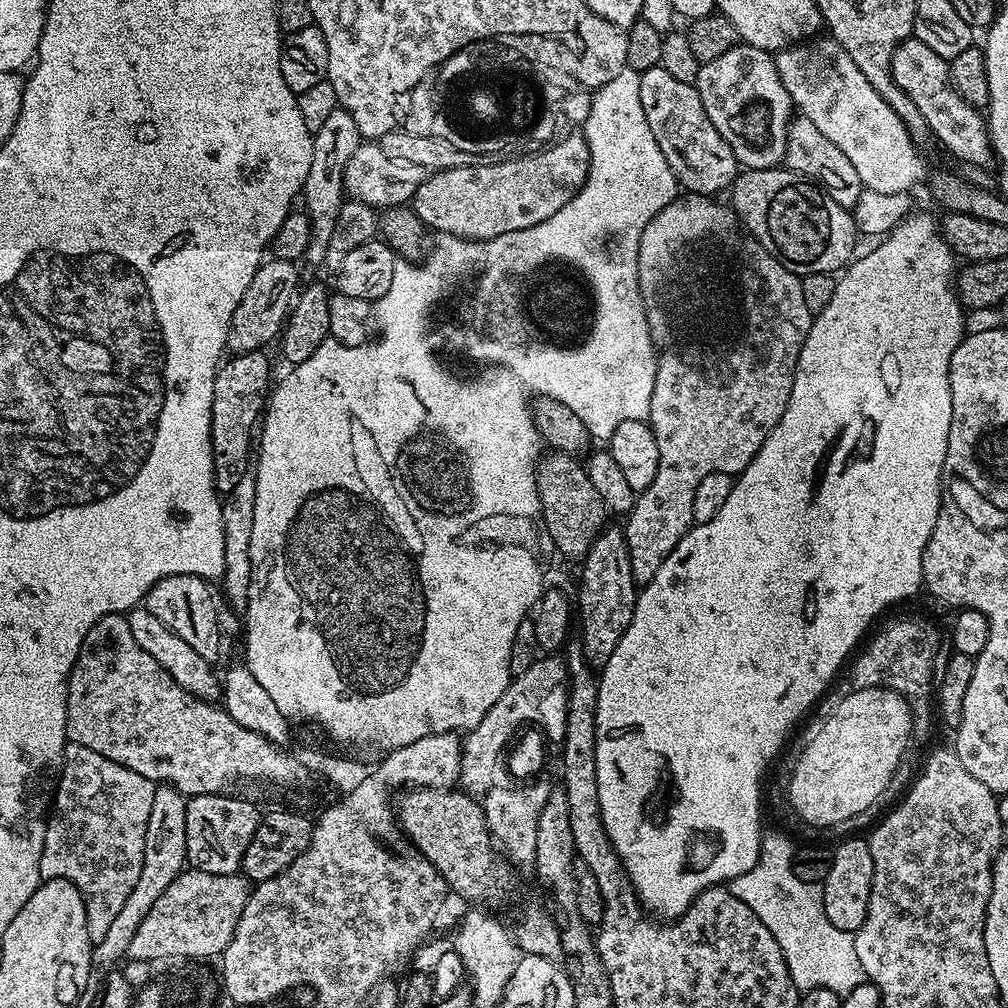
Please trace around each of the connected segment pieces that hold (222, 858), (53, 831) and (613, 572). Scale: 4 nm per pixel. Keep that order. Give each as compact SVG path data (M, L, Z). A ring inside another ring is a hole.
M202 794L191 797L186 806L186 854L187 863L191 867L202 870L206 874L237 875L240 863L246 854L246 846L250 846L250 838L254 838L254 830L260 825L261 809L256 809L248 800L239 800L233 794Z
M71 742L64 745L64 759L58 771L60 781L56 784L56 801L52 804L52 813L46 816L40 878L41 881L69 880L78 886L86 906L88 933L95 942L106 938L110 922L114 922L124 900L130 898L130 890L134 890L138 874L142 874L144 831L146 822L150 822L150 805L154 802L157 785L142 778L142 774L134 774L134 770L126 770L126 766L118 766L118 762L110 762L110 758L102 758L102 754Z
M605 527L592 548L582 557L584 569L580 572L580 604L578 600L578 624L580 620L579 643L584 645L584 653L593 669L599 670L610 662L610 654L622 642L630 618L634 618L634 606L638 595L638 585L630 570L630 554L626 538L619 527Z

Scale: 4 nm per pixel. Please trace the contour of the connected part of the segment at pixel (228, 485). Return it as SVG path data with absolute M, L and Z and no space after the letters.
M263 351L259 352L242 352L231 357L232 361L225 363L223 367L217 371L216 381L214 382L214 402L212 403L212 461L214 462L214 474L216 475L217 493L227 494L230 490L234 490L234 486L238 486L238 482L242 482L242 478L250 471L250 460L248 464L248 451L254 448L254 433L258 428L258 421L261 419L262 413L266 408L266 401L270 395L270 383L268 379L272 376L272 368L268 365L268 360L264 357Z

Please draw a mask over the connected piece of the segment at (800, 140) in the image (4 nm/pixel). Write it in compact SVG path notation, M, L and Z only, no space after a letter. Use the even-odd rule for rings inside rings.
M797 115L788 125L788 141L783 163L805 180L815 182L826 193L827 199L838 202L838 206L843 208L855 208L858 198L864 193L865 186L850 159L804 115Z

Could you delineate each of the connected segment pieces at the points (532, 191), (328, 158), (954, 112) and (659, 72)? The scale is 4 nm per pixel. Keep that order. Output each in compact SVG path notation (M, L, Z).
M557 142L526 157L514 158L513 161L496 164L468 162L463 168L431 173L426 182L418 186L414 198L410 201L410 207L429 229L434 228L437 233L446 232L468 240L494 239L510 231L538 226L538 222L546 222L546 218L558 214L558 210L562 210L562 206L570 202L570 198L579 192L588 177L589 157L579 156L578 153L571 152L563 146L563 143Z
M337 107L334 114L326 117L326 122L314 133L312 138L312 157L310 158L310 174L306 174L302 199L305 212L312 224L310 246L306 246L302 257L303 263L324 264L326 250L330 246L330 238L334 235L334 225L338 222L338 210L342 210L346 193L344 191L344 175L346 164L354 158L354 152L360 148L362 137L354 118L345 108Z
M909 38L894 50L892 77L908 98L926 118L931 135L937 136L954 155L968 164L984 164L993 159L992 139L988 136L988 121L977 105L966 102L952 85L949 61L943 60L926 42Z
M656 67L640 73L640 97L642 98L642 110L646 110L646 122L650 122L650 130L654 134L654 142L658 142L658 150L666 158L670 170L676 176L677 185L685 193L698 196L715 197L715 192L731 189L732 181L738 175L738 161L734 150L714 130L714 122L706 114L702 106L702 98L696 93L695 87L686 82L678 82L665 68Z

